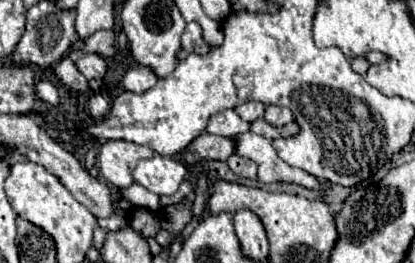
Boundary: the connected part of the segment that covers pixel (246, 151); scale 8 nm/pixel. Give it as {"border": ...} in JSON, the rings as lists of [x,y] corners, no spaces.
{"border":[[[245,132],[245,134],[235,136],[235,140],[237,140],[237,154],[257,164],[259,182],[293,182],[303,188],[317,190],[321,194],[325,192],[325,186],[315,176],[303,172],[301,168],[291,168],[289,164],[285,164],[277,156],[271,140],[267,140],[265,136]]]}

